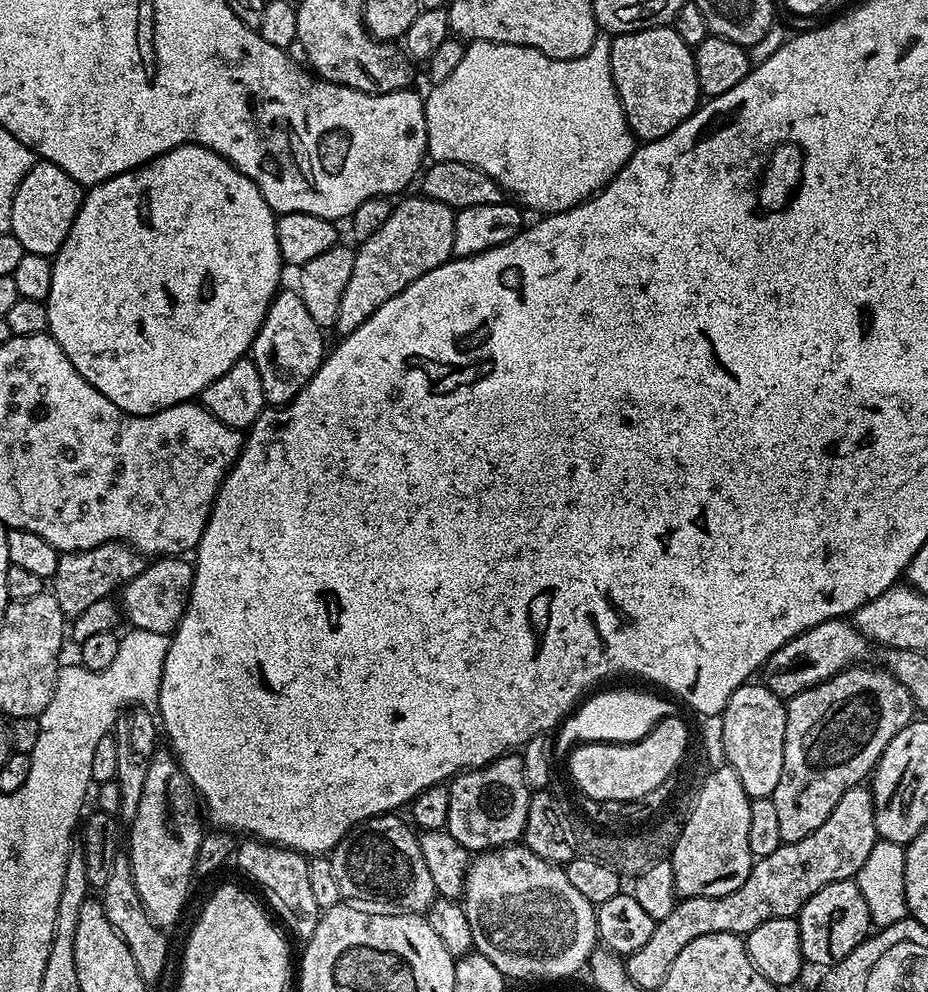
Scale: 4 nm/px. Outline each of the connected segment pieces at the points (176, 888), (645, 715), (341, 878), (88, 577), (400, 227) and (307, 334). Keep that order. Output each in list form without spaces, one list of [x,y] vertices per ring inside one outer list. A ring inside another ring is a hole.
[[[164,750],[157,751],[146,773],[142,802],[138,802],[138,810],[130,818],[132,829],[128,836],[126,832],[126,855],[138,898],[148,917],[159,928],[171,929],[171,924],[178,923],[184,912],[200,849],[200,816],[202,820],[198,793],[181,772],[175,756]]]
[[[614,688],[589,695],[576,711],[565,717],[553,737],[553,755],[567,755],[583,743],[628,743],[641,740],[666,717],[677,715],[677,703],[659,693],[632,688]],[[660,695],[660,696],[658,696]],[[592,696],[592,697],[591,697]],[[668,699],[668,700],[666,700]]]
[[[389,814],[364,820],[336,843],[330,859],[341,901],[370,914],[424,914],[432,901],[437,899],[434,878],[430,878],[426,858],[422,858],[419,835],[407,823],[404,825],[398,817],[399,815]]]
[[[99,544],[90,550],[63,553],[58,562],[58,570],[50,581],[50,588],[58,606],[62,606],[65,617],[71,618],[82,614],[82,610],[86,610],[93,602],[109,599],[113,595],[112,588],[123,589],[135,576],[142,574],[148,565],[149,561],[127,544]]]
[[[422,194],[415,195],[400,203],[397,201],[385,225],[359,243],[355,251],[353,273],[350,274],[350,281],[346,282],[346,291],[338,306],[335,331],[340,332],[341,337],[358,330],[366,318],[370,318],[382,305],[390,302],[390,298],[397,296],[422,274],[451,259],[455,209]]]
[[[299,291],[277,292],[250,349],[250,359],[254,366],[258,366],[258,378],[262,378],[265,405],[289,404],[306,387],[310,378],[314,378],[326,355],[324,336],[318,322],[310,318],[310,310],[306,310],[306,302],[302,302]]]

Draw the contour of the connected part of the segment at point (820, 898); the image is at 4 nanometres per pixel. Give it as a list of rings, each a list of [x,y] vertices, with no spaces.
[[[855,879],[830,882],[830,886],[822,886],[814,898],[801,906],[798,919],[805,961],[809,965],[817,964],[820,970],[827,970],[833,964],[842,962],[846,954],[850,954],[863,940],[868,939],[874,928],[866,898],[862,898],[862,890],[858,890]]]

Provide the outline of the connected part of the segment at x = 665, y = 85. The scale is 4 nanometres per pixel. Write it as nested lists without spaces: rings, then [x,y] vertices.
[[[675,27],[643,28],[613,35],[610,70],[616,93],[637,141],[669,136],[701,103],[694,50],[678,38]]]

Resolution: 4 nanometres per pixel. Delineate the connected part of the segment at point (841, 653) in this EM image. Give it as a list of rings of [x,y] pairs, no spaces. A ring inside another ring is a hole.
[[[844,618],[827,620],[798,634],[768,659],[766,686],[781,698],[797,696],[802,690],[826,682],[847,668],[863,665],[867,661],[864,659],[868,656],[868,648],[870,642],[857,630],[855,624]]]

